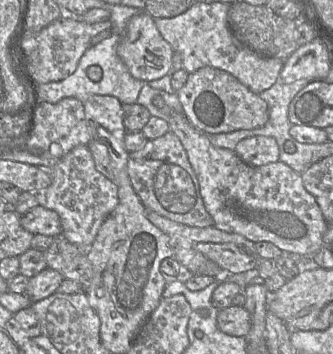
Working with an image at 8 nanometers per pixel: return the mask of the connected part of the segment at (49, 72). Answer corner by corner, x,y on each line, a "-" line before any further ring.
60,17
38,33
25,33
21,45
29,74
37,85
64,80
76,71
91,39
100,32
111,31
111,27
110,20
88,24
81,19

